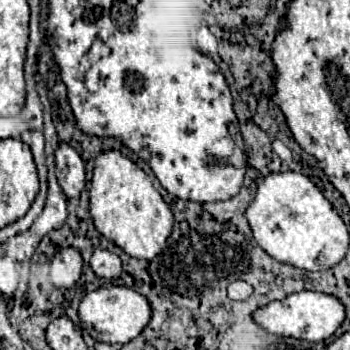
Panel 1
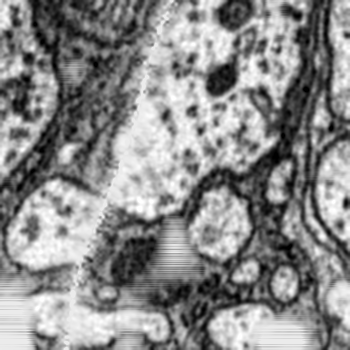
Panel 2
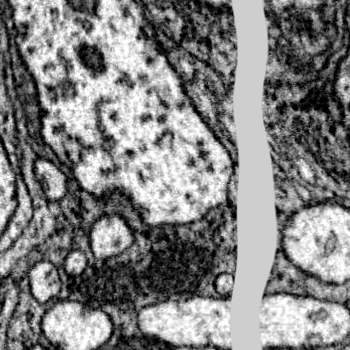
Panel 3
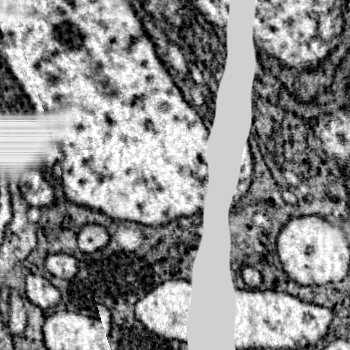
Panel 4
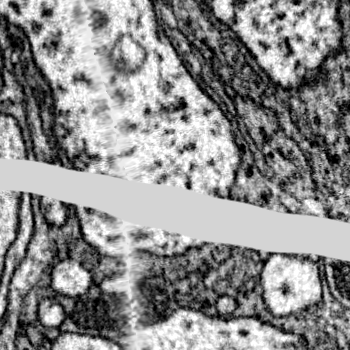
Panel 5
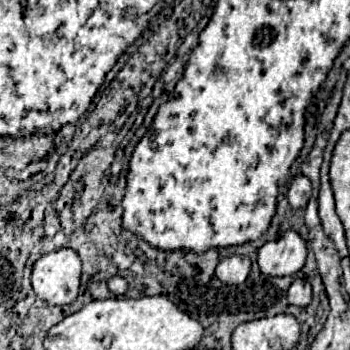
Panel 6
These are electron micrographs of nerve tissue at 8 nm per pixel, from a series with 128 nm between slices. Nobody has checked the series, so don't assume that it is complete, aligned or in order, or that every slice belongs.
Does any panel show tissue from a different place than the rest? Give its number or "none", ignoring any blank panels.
none

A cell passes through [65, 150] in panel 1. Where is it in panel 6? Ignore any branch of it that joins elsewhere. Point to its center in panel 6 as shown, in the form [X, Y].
[298, 194]

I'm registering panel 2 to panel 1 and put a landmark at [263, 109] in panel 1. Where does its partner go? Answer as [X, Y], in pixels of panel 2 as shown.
[89, 102]

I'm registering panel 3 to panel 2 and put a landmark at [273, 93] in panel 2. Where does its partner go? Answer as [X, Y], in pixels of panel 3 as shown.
[55, 87]

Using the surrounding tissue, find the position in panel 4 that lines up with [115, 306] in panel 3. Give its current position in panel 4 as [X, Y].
[120, 295]

